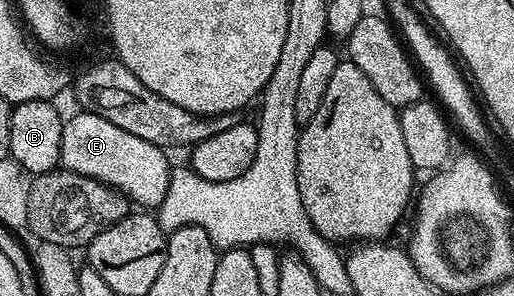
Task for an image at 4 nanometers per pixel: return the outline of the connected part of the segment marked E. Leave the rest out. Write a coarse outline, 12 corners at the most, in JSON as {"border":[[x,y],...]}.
{"border":[[93,112],[63,121],[60,166],[143,209],[170,185],[161,147]]}

